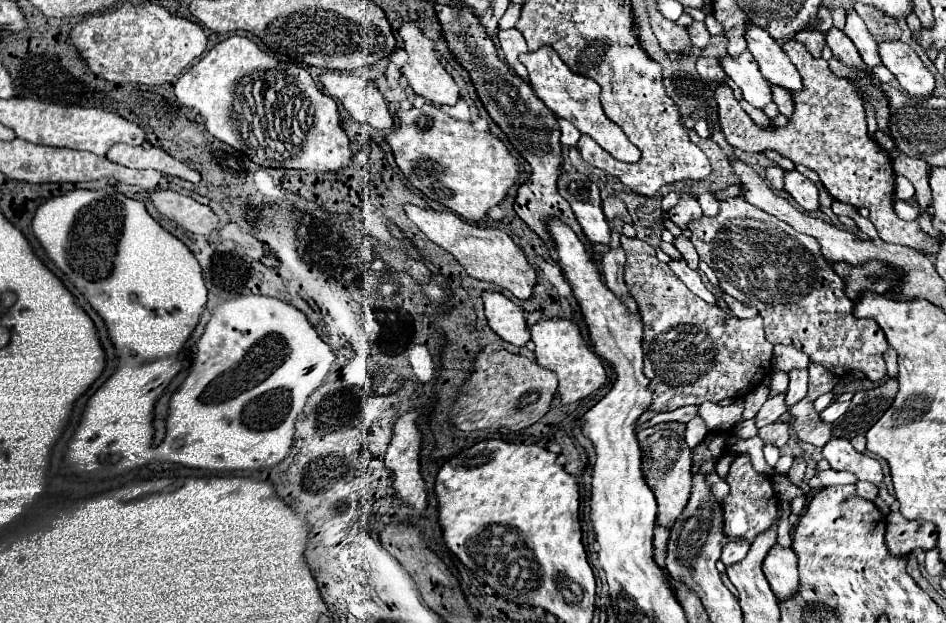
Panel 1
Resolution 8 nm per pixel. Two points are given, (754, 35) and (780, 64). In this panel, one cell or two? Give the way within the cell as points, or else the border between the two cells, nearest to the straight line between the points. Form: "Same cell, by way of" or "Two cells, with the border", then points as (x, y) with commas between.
Same cell, by way of (764, 40), (765, 53)

